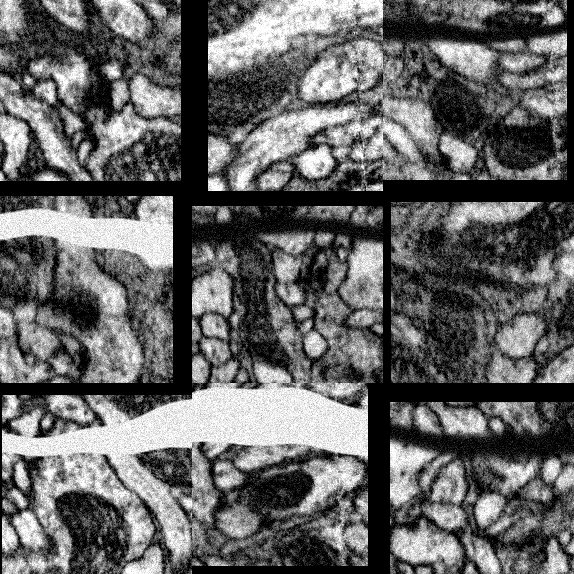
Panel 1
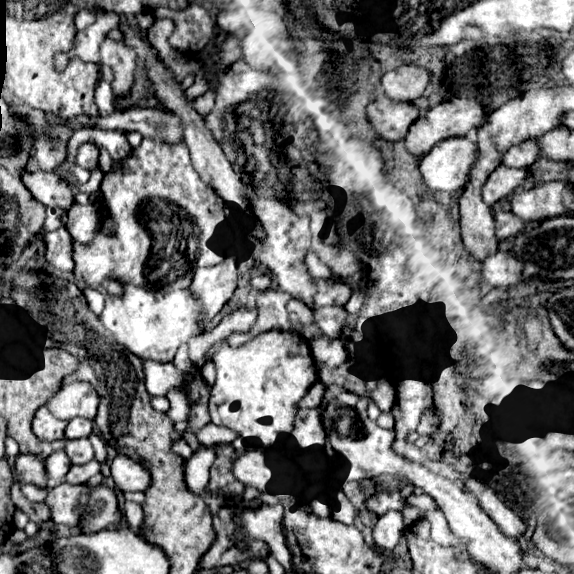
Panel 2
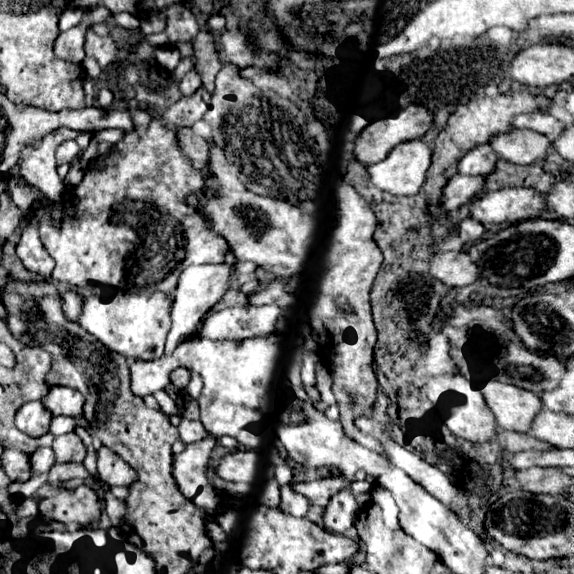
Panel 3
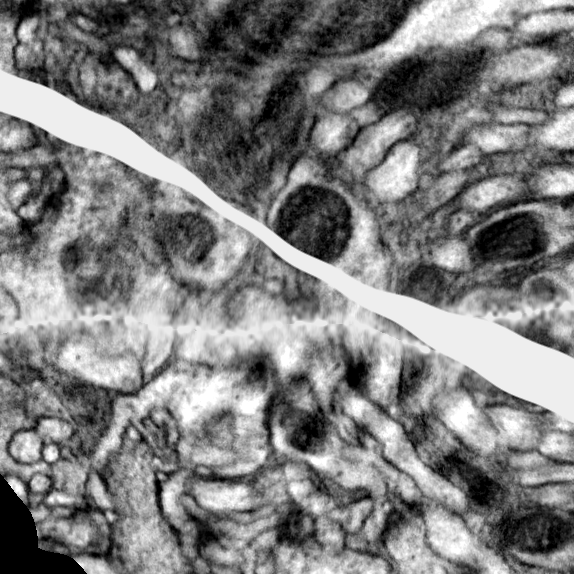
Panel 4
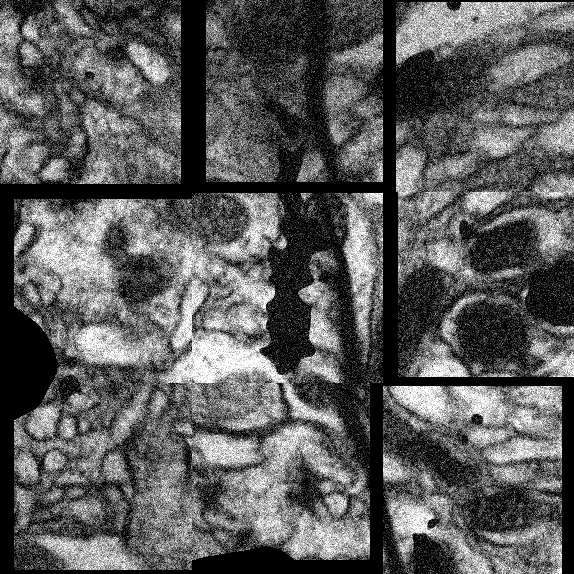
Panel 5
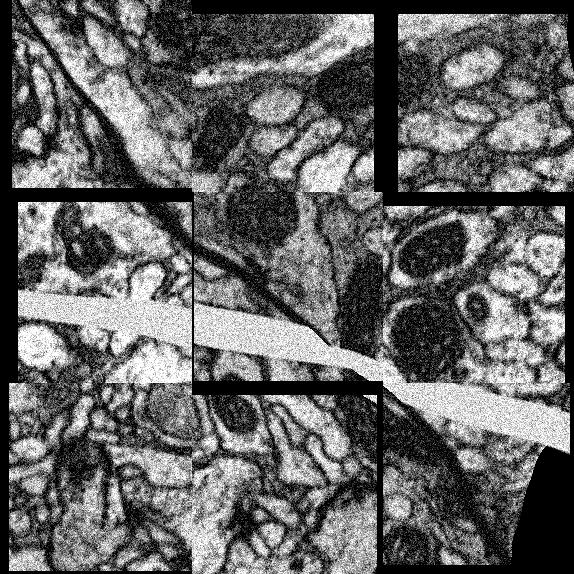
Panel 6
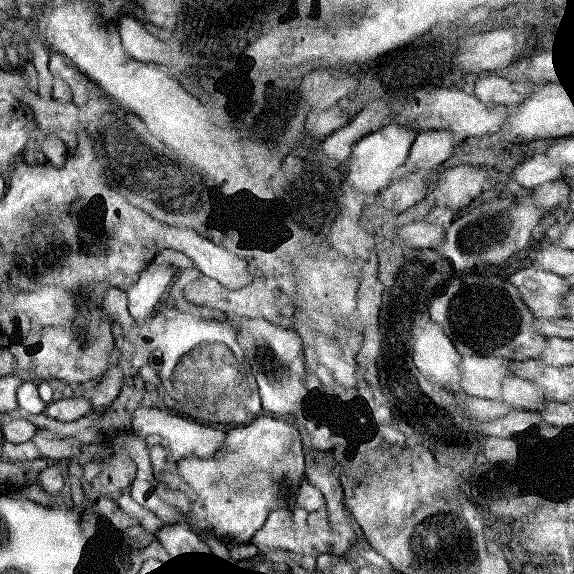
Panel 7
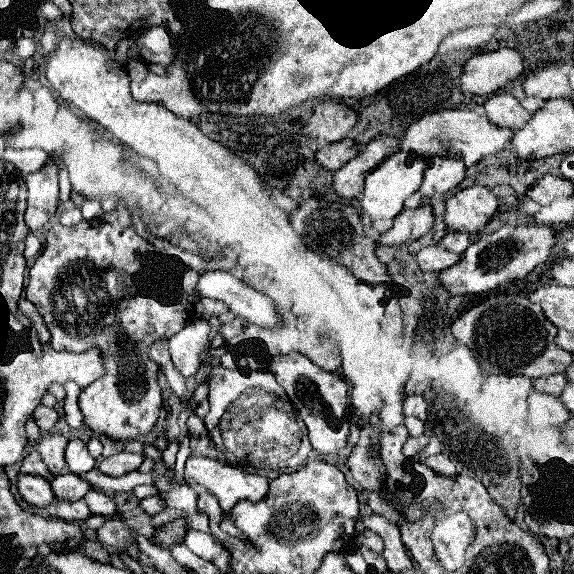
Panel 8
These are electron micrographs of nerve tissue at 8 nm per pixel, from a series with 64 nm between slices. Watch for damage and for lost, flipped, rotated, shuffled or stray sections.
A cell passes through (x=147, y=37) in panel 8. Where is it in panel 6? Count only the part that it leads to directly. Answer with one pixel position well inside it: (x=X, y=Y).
(x=131, y=13)

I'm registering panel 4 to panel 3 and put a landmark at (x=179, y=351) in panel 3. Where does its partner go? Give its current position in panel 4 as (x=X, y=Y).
(x=156, y=385)

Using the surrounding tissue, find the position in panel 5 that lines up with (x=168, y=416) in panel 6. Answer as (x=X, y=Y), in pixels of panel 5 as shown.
(x=219, y=399)

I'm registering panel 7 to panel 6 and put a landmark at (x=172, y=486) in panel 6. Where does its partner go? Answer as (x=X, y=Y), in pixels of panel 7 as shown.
(x=200, y=458)

